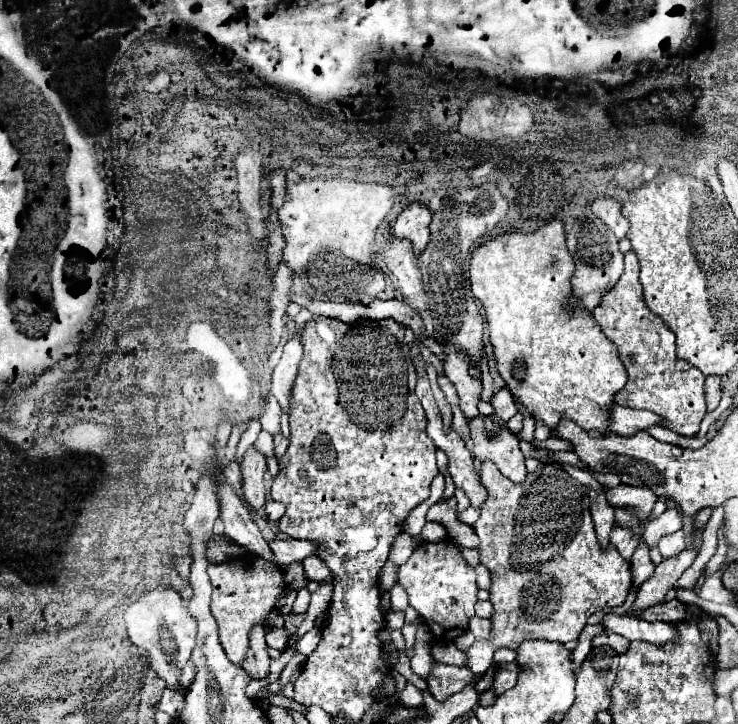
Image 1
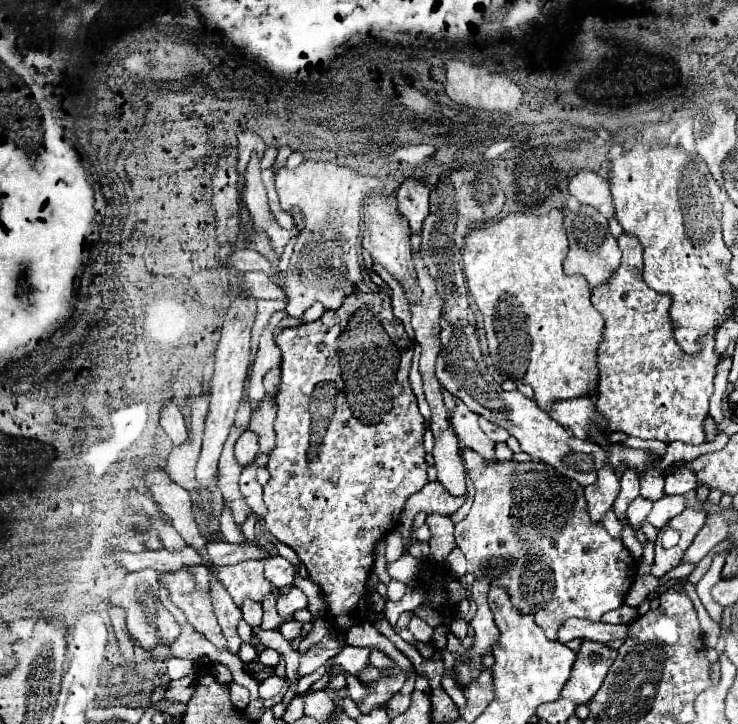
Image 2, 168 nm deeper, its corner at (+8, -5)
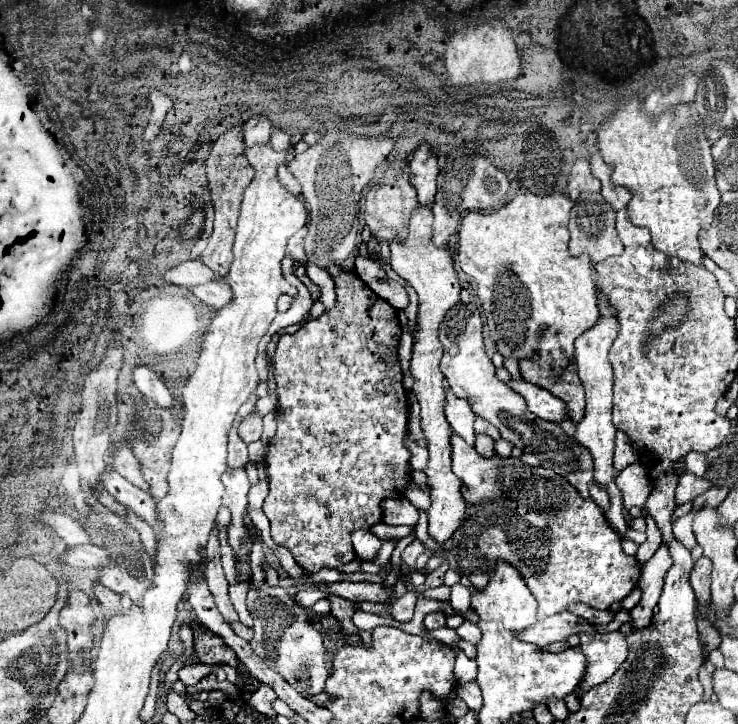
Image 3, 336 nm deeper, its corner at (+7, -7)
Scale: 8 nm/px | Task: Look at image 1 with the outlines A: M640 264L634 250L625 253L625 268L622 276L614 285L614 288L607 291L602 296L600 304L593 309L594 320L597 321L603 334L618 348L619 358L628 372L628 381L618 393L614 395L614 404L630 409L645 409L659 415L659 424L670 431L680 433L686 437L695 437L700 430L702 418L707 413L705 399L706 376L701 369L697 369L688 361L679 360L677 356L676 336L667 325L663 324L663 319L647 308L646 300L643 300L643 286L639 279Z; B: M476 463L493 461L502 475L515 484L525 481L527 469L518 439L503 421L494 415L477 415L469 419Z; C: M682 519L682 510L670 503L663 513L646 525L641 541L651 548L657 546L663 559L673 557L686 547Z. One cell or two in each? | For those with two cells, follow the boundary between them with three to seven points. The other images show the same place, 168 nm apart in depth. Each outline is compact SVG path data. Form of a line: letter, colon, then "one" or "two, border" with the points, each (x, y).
A: one
B: one
C: two, border (681, 530), (678, 529), (663, 535), (657, 545)

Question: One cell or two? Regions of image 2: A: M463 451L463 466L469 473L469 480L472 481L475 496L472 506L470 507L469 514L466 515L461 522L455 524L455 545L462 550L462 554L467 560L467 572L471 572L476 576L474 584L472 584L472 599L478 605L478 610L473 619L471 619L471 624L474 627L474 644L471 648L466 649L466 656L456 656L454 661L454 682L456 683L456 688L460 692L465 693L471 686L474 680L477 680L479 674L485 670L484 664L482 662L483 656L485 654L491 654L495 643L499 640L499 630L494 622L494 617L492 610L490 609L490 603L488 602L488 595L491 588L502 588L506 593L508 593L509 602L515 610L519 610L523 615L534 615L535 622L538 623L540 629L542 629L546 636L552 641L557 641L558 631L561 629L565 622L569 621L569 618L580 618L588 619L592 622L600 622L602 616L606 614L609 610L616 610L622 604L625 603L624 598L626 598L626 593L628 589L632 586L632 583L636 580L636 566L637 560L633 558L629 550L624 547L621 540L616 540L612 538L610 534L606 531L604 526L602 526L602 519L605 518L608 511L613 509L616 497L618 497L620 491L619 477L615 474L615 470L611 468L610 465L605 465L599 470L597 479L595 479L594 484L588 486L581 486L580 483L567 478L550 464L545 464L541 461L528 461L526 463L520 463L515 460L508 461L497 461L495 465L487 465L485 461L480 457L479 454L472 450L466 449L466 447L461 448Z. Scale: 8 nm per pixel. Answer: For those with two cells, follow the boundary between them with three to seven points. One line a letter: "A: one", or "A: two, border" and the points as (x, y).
A: two, border (584, 487), (583, 495), (587, 514), (595, 523), (601, 523)

